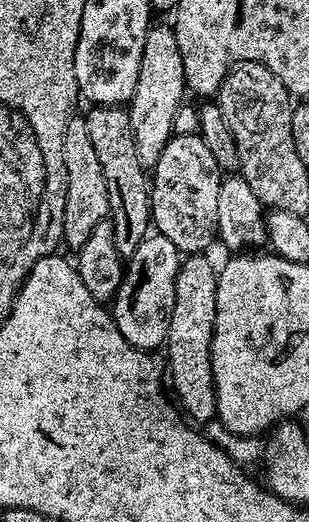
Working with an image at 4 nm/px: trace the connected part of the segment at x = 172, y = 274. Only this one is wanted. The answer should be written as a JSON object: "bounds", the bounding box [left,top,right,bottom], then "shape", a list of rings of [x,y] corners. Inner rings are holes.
{"bounds":[113,233,181,353],"shape":[[[151,233],[141,241],[141,245],[137,245],[126,264],[123,283],[113,300],[113,318],[121,337],[125,337],[142,351],[151,353],[156,350],[154,347],[164,346],[175,300],[175,282],[180,262],[181,252],[177,245],[169,241],[169,237]]]}

